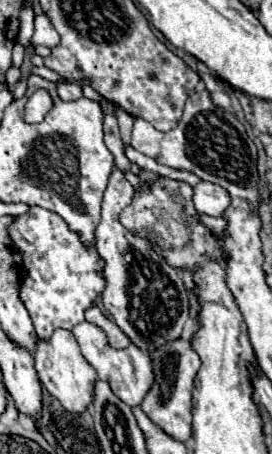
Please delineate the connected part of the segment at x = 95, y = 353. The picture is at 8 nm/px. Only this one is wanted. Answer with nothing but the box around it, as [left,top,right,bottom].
[71,322,153,408]

